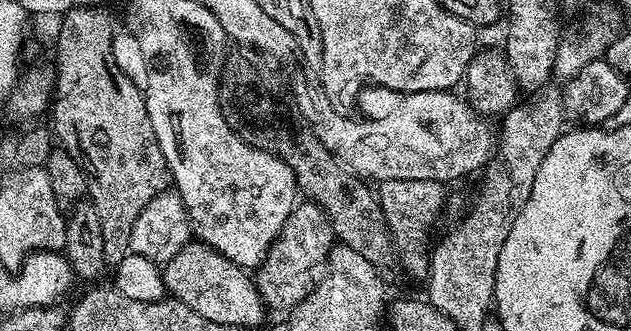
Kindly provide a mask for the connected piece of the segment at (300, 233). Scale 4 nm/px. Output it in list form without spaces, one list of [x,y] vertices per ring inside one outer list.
[[[310,200],[300,201],[285,220],[281,232],[271,246],[271,251],[267,253],[267,259],[263,261],[262,266],[254,271],[255,286],[263,298],[264,307],[268,311],[284,310],[284,312],[290,312],[297,304],[301,304],[301,300],[308,298],[315,285],[325,277],[327,257],[330,256],[331,247],[336,245],[336,242],[335,230],[322,207]]]

